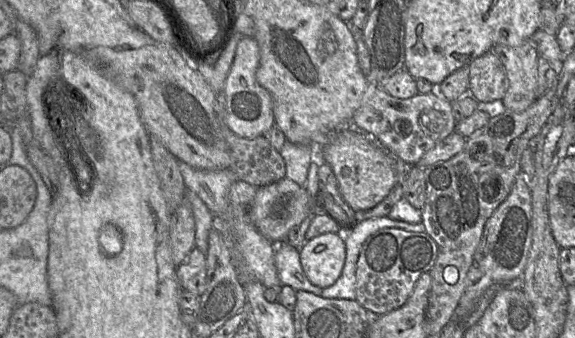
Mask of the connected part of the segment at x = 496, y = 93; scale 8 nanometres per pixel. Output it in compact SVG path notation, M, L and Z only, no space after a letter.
M491 50L473 59L468 65L469 93L481 102L501 100L508 87L508 78L500 58Z

